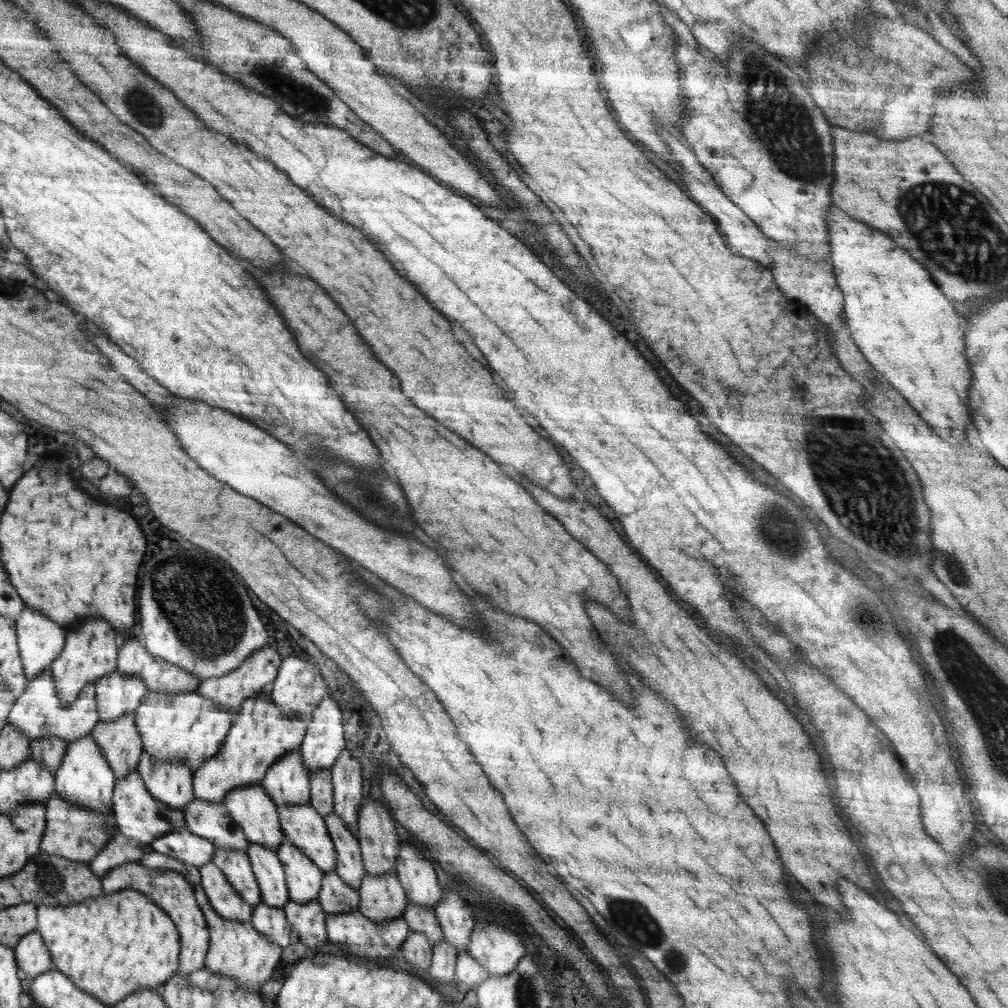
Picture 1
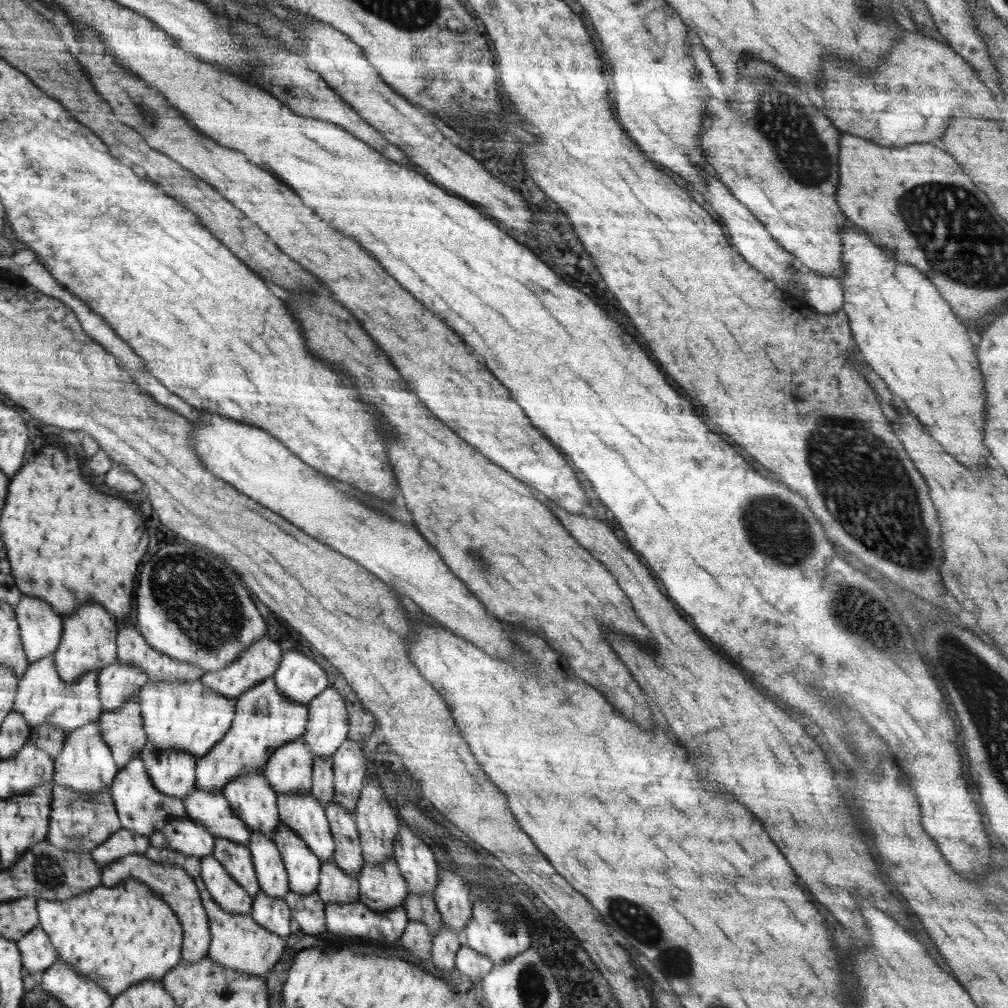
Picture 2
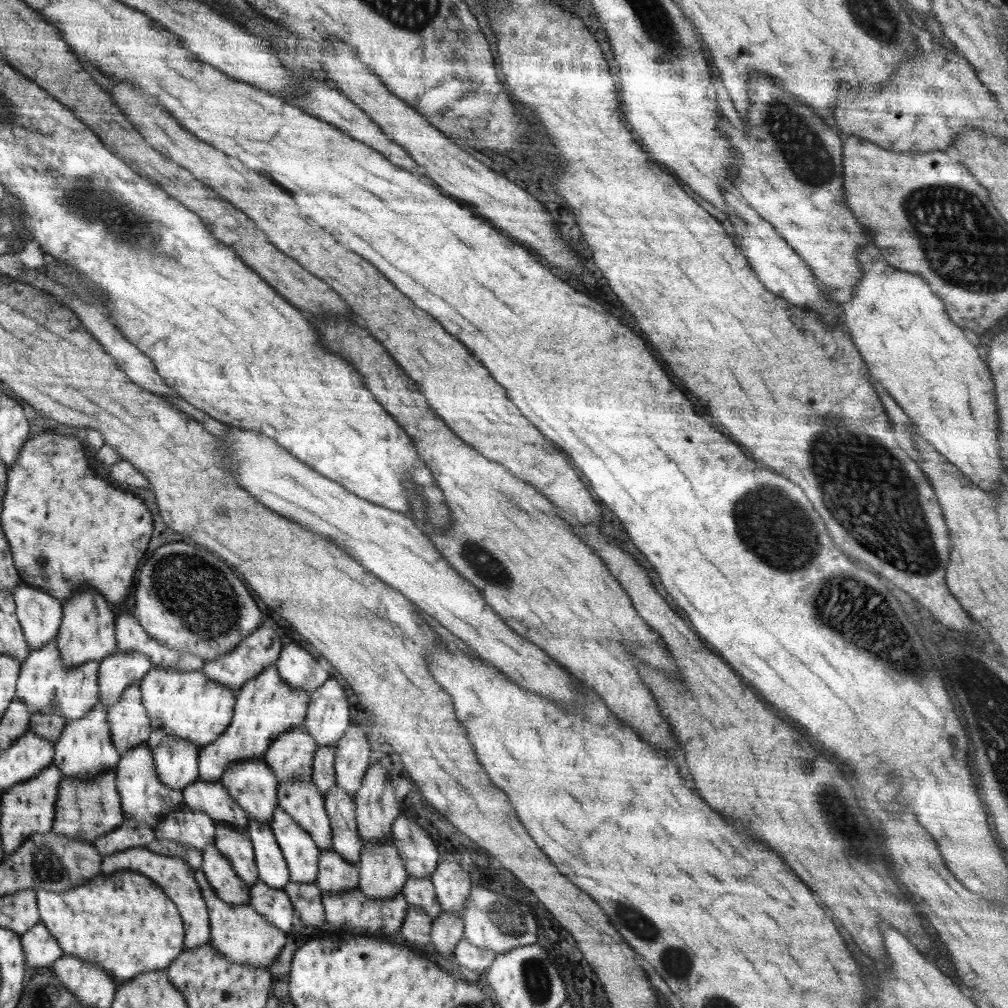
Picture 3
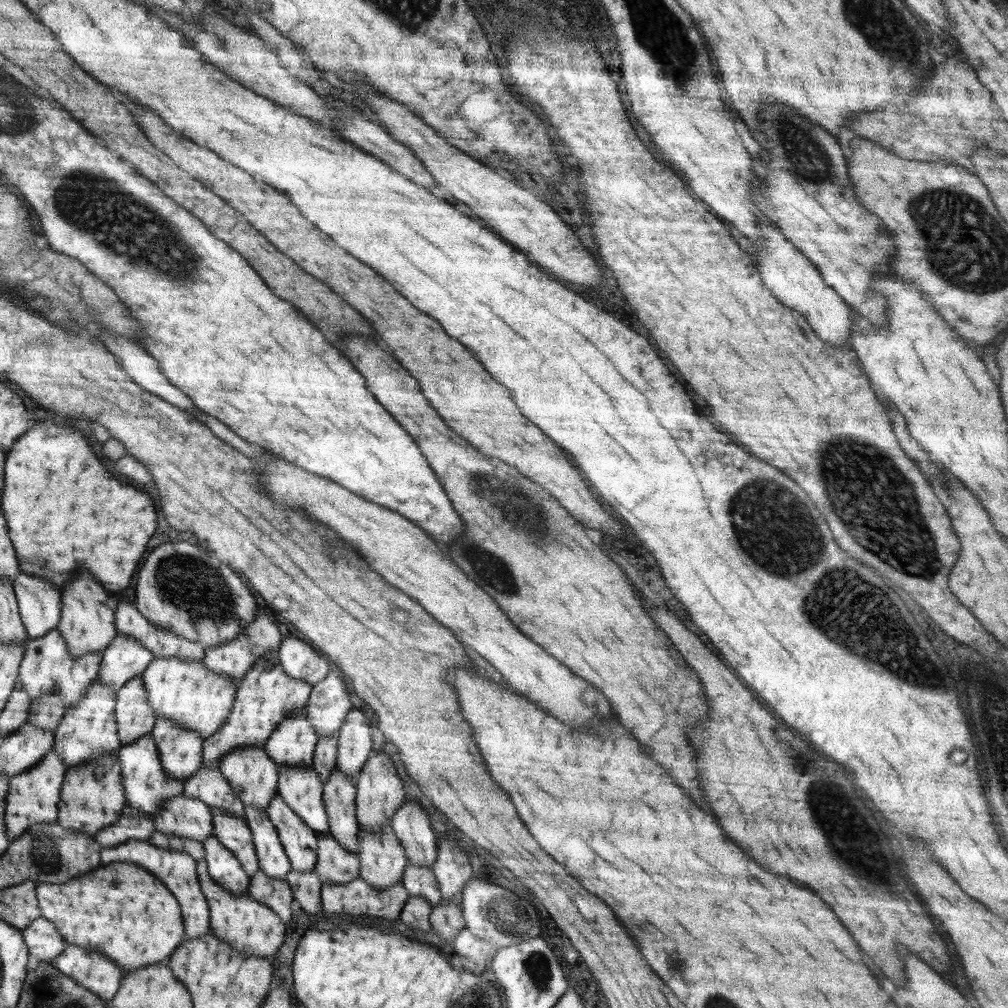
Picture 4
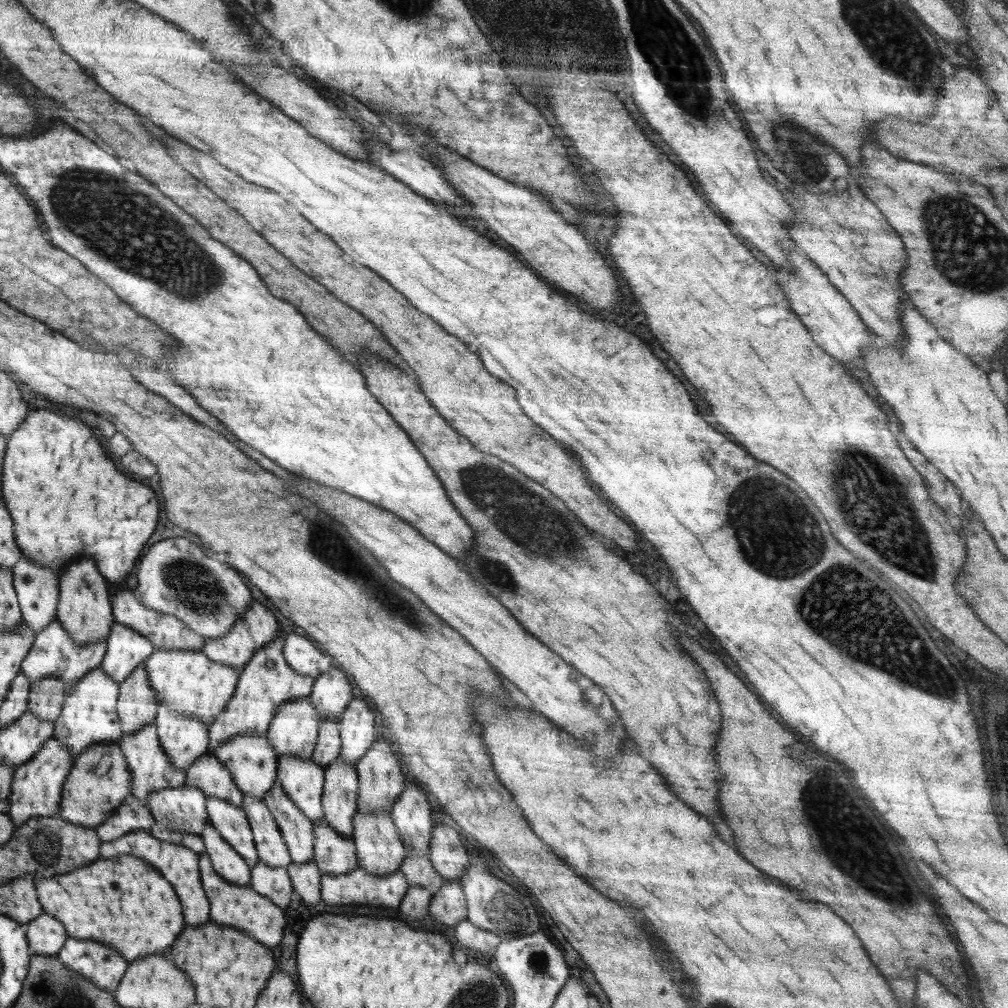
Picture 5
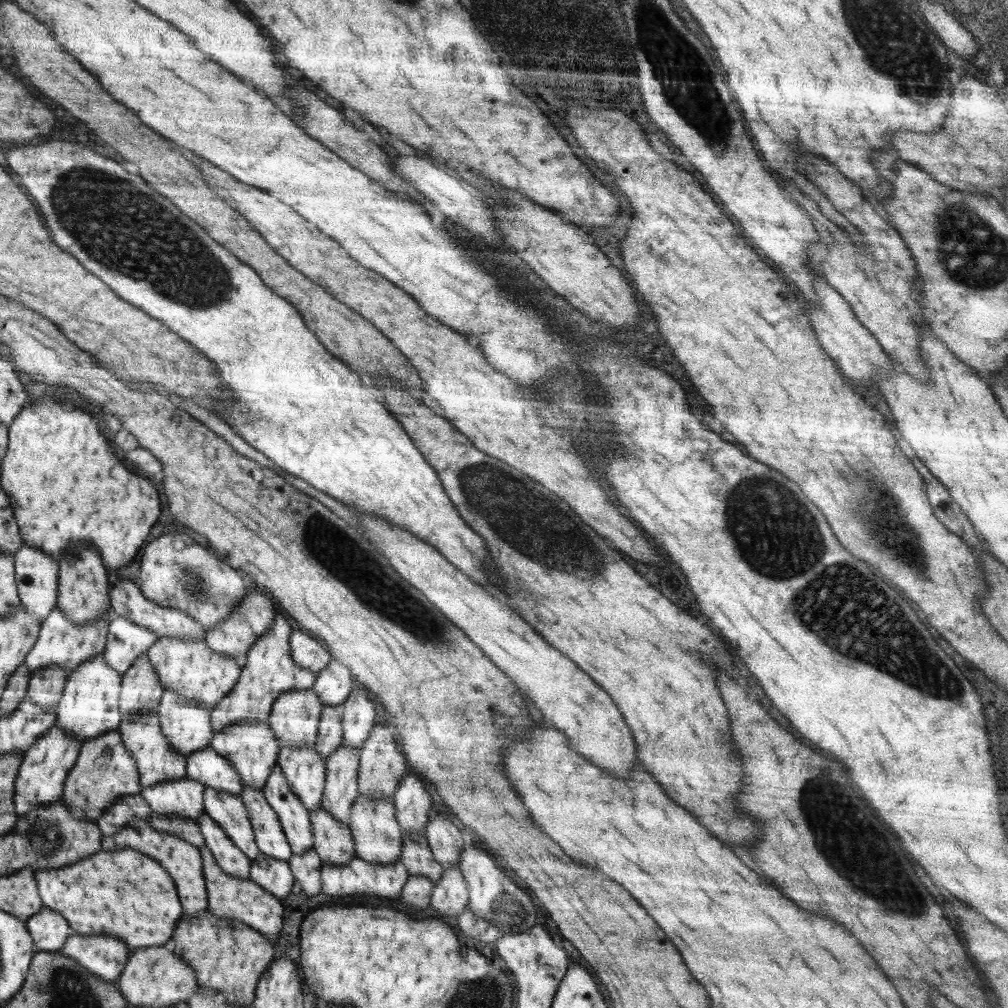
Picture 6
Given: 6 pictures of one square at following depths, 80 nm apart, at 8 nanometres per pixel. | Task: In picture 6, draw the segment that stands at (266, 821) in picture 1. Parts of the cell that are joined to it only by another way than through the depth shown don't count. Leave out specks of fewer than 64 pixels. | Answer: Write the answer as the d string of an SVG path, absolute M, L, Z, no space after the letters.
M267 719L238 720L233 725L214 733L209 744L220 756L226 757L236 768L243 780L244 787L261 789L266 786L279 760L280 740L277 739Z

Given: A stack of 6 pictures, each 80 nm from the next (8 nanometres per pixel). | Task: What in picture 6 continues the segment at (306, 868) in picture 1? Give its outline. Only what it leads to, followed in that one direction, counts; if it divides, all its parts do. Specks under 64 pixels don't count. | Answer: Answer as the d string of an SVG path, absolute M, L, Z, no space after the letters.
M277 764L271 772L266 786L261 789L270 808L276 813L291 852L294 855L299 855L312 850L314 848L314 830L311 826L310 813L307 808L304 808L305 804L301 801L300 796L292 790L283 770Z

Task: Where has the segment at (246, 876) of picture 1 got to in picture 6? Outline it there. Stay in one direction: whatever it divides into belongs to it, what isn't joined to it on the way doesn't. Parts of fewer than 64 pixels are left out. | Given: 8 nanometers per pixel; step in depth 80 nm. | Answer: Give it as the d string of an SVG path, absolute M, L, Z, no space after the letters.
M205 787L203 792L205 813L251 860L259 858L261 853L254 840L254 830L248 820L241 795L224 792L220 789Z

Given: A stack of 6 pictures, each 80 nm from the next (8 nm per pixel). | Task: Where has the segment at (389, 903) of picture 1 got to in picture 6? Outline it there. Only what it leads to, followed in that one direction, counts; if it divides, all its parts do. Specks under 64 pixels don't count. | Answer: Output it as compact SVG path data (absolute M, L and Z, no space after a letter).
M359 793L350 810L351 836L355 845L355 856L369 863L387 865L395 863L403 852L405 835L396 820L394 800L381 799L368 793Z

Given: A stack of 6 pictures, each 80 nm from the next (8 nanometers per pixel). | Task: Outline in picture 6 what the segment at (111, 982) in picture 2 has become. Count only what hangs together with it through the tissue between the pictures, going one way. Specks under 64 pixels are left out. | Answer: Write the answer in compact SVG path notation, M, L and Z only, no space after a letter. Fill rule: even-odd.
M132 848L114 852L100 850L82 862L57 869L38 869L34 874L44 907L59 912L78 934L124 936L132 944L130 954L144 946L169 945L176 923L184 915L176 894L178 888L166 868ZM116 918L126 918L126 926L116 928Z

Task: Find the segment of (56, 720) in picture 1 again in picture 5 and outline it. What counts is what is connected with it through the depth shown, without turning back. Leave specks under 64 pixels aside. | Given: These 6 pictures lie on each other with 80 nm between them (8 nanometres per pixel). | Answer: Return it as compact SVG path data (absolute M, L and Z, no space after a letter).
M57 618L47 628L35 633L34 646L23 660L22 671L29 678L31 686L46 678L58 677L65 684L65 692L74 687L78 680L86 678L92 670L101 666L107 654L106 641L94 644L79 645L72 640L70 633Z

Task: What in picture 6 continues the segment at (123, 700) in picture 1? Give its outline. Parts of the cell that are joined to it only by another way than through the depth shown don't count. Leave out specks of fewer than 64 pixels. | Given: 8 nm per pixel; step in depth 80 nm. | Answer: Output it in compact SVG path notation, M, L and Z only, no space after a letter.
M115 616L110 622L107 646L103 652L107 663L123 676L130 665L157 641L157 634L128 618Z

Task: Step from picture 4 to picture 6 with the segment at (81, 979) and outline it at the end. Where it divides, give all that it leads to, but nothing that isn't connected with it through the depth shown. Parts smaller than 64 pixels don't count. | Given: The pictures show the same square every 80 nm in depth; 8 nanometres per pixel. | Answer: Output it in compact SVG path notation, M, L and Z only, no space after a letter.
M73 932L60 950L90 972L109 983L116 983L126 970L130 952L116 936L83 935Z

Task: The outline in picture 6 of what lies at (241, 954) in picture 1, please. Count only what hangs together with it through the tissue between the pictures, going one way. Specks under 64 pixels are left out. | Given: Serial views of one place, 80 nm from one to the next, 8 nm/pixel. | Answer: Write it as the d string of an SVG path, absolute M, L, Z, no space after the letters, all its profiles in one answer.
M205 844L204 862L202 872L208 872L207 896L212 896L211 913L217 917L233 918L255 928L261 935L268 938L277 938L282 930L284 909L282 903L265 888L252 882L251 878L234 878L224 873L213 856L213 853Z

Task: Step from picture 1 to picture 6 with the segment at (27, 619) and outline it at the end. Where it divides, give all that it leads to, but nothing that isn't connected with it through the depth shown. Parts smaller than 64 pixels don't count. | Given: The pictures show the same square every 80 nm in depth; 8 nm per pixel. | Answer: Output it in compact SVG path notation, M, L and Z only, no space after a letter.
M23 543L15 554L15 581L21 604L26 612L39 620L42 624L44 619L51 615L58 606L59 594L59 563L48 553L34 545Z

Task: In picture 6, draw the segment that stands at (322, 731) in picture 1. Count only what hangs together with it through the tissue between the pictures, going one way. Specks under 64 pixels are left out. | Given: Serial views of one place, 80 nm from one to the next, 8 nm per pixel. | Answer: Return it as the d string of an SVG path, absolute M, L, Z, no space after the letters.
M331 659L324 670L317 674L313 689L328 706L341 705L353 689L354 676L341 660Z

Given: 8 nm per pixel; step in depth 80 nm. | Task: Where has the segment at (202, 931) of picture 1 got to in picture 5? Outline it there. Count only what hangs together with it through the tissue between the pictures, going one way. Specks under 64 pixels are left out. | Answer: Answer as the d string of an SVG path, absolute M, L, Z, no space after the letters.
M130 832L114 842L102 842L102 852L104 858L112 858L116 854L132 854L136 858L146 860L148 864L152 864L154 868L158 868L159 872L171 882L175 892L178 894L179 900L182 900L183 916L186 918L186 926L196 928L208 924L210 901L205 895L200 882L199 855L192 852L191 849L184 848L183 845L170 844L168 841L160 841L152 832Z

